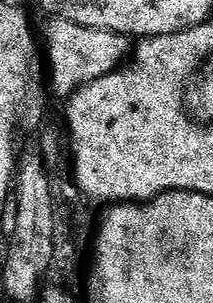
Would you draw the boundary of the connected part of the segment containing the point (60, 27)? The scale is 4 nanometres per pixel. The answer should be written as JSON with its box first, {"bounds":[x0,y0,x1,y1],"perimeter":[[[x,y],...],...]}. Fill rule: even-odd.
{"bounds":[47,17,133,92],"perimeter":[[[58,17],[50,22],[47,27],[47,47],[55,54],[55,60],[51,63],[51,83],[59,91],[74,92],[84,83],[105,77],[108,71],[118,71],[133,47],[132,40],[126,35],[82,27]],[[63,75],[67,75],[67,79],[63,79]]]}

